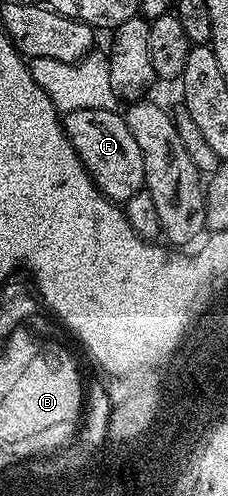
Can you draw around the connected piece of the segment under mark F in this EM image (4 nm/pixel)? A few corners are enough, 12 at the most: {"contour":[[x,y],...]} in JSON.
{"contour":[[114,110],[66,113],[99,190],[118,204],[145,190],[145,165]]}

